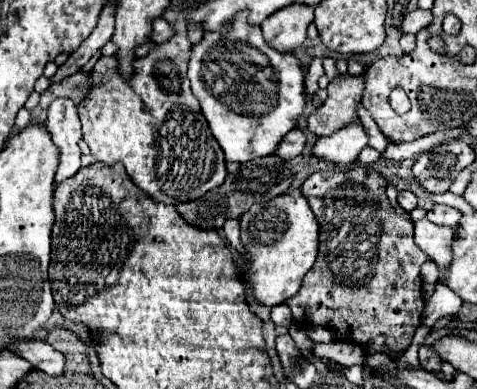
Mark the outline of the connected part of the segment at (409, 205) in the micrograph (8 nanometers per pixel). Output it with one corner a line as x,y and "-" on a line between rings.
400,191
400,193
398,193
398,203
400,203
400,207
406,209
406,211
412,211
412,209
418,205
416,195
414,195
412,191

